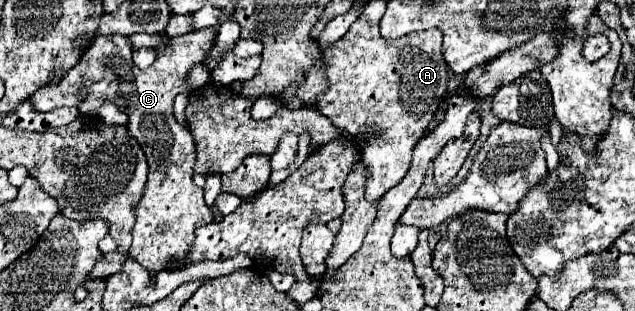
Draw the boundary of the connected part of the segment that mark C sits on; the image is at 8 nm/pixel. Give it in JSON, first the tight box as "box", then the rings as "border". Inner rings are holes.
{"box":[30,28,214,282],"border":[[[202,28],[184,36],[174,36],[168,38],[166,34],[158,34],[164,42],[162,48],[156,50],[156,62],[148,68],[148,70],[140,70],[134,60],[132,60],[132,42],[128,36],[122,34],[112,34],[112,36],[96,36],[92,40],[92,44],[86,48],[86,52],[82,54],[82,62],[78,62],[78,66],[74,66],[74,70],[70,70],[58,84],[54,86],[42,86],[42,90],[36,90],[30,98],[30,104],[36,112],[50,112],[52,108],[58,106],[76,106],[80,110],[80,114],[98,114],[98,108],[102,104],[104,98],[110,98],[120,110],[124,110],[128,114],[128,132],[138,140],[138,144],[142,146],[146,158],[148,158],[148,182],[144,188],[144,198],[140,200],[140,204],[136,206],[136,224],[132,230],[132,246],[128,256],[132,260],[136,260],[138,264],[142,264],[148,272],[150,272],[150,282],[152,278],[156,278],[156,274],[160,270],[166,270],[168,266],[172,266],[174,262],[184,262],[190,254],[190,248],[194,246],[194,238],[196,238],[196,228],[210,224],[210,220],[214,220],[212,210],[206,206],[204,202],[204,190],[198,188],[192,182],[192,166],[194,166],[194,152],[192,152],[192,134],[186,126],[182,126],[176,116],[174,116],[174,96],[188,90],[188,86],[184,84],[186,74],[190,72],[190,66],[194,66],[196,62],[204,60],[204,54],[214,46],[214,28]],[[90,86],[90,98],[86,102],[78,102],[76,94],[78,88]]]}

